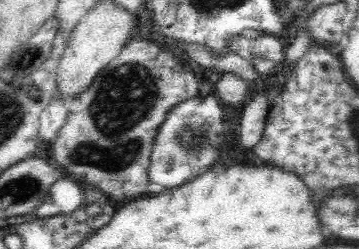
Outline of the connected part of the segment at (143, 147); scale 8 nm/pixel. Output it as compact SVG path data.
M131 38L128 43L123 47L123 50L119 53L119 56L115 57L101 72L97 78L95 78L94 84L91 84L91 88L87 92L81 93L79 98L75 100L67 100L64 102L67 108L67 118L63 128L59 130L57 138L52 143L53 160L59 164L59 171L65 177L69 178L77 183L91 184L95 188L106 194L107 197L111 198L111 202L116 205L115 200L119 202L118 206L125 204L128 201L139 199L142 196L147 195L147 185L149 182L148 168L149 168L149 156L151 149L154 144L154 137L157 135L157 128L159 124L165 120L165 115L170 112L176 105L183 103L184 101L193 99L200 94L199 82L195 78L194 72L189 72L183 68L183 64L177 61L172 52L162 51L156 43L147 41L146 39Z

